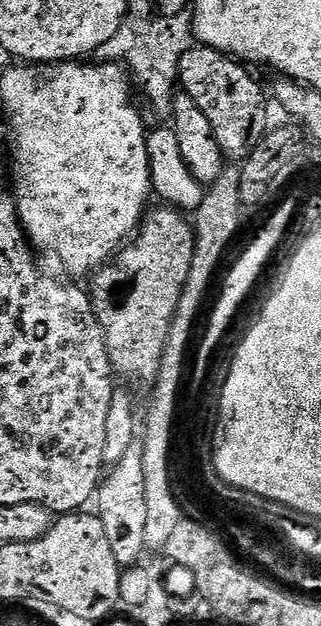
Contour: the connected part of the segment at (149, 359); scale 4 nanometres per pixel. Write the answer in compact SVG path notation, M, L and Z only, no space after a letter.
M166 204L159 208L144 217L130 245L89 278L91 303L103 329L112 371L120 379L147 384L154 383L159 374L166 337L189 277L195 246L195 227L188 215Z

